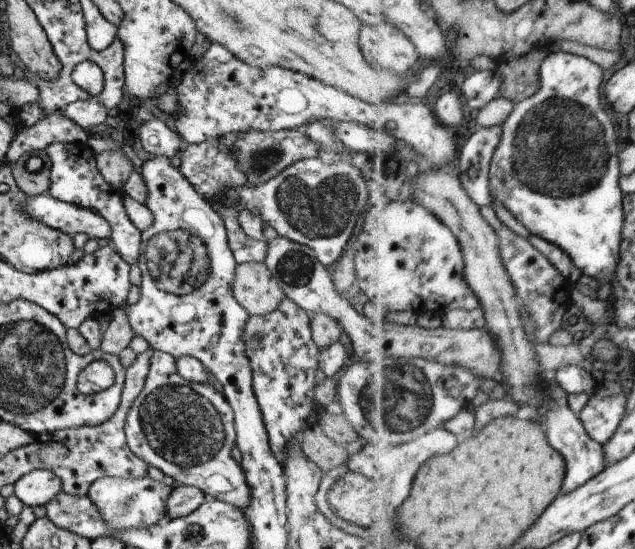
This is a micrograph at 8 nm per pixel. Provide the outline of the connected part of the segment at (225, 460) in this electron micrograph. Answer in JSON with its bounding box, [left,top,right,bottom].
[124,351,251,509]

